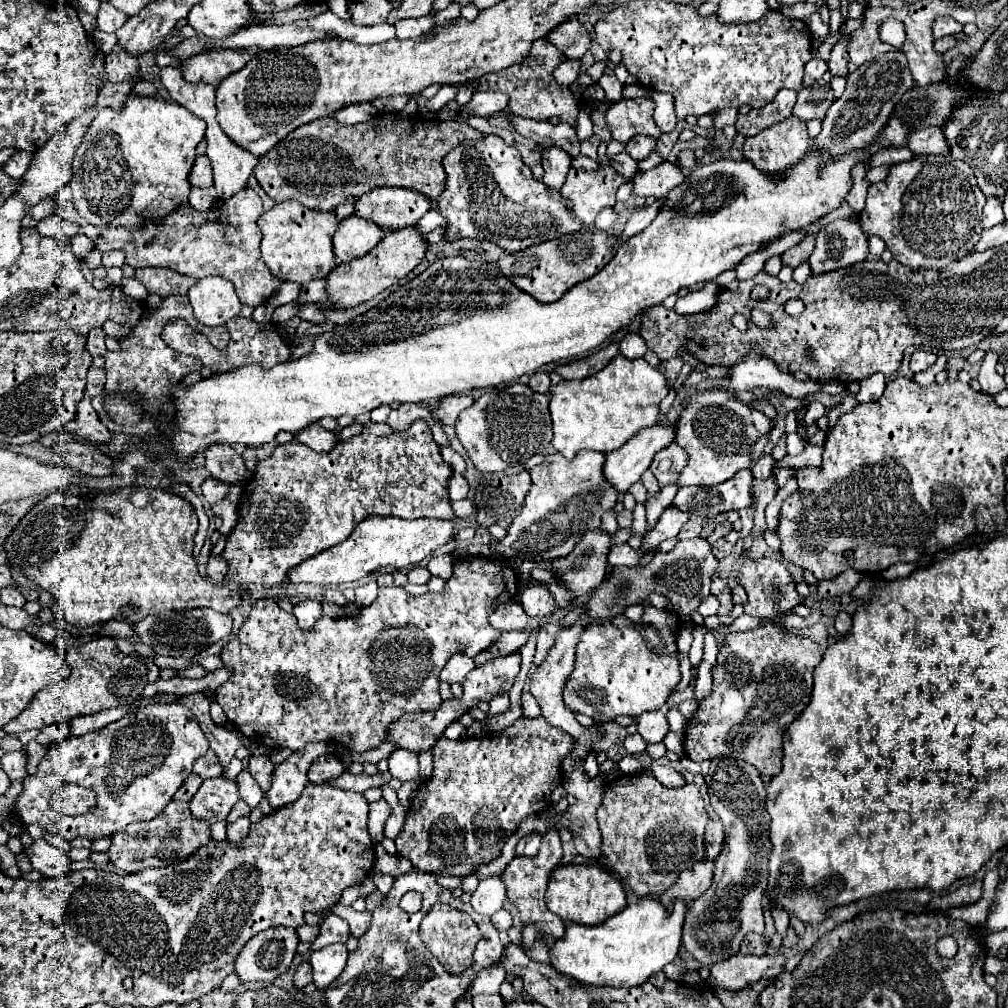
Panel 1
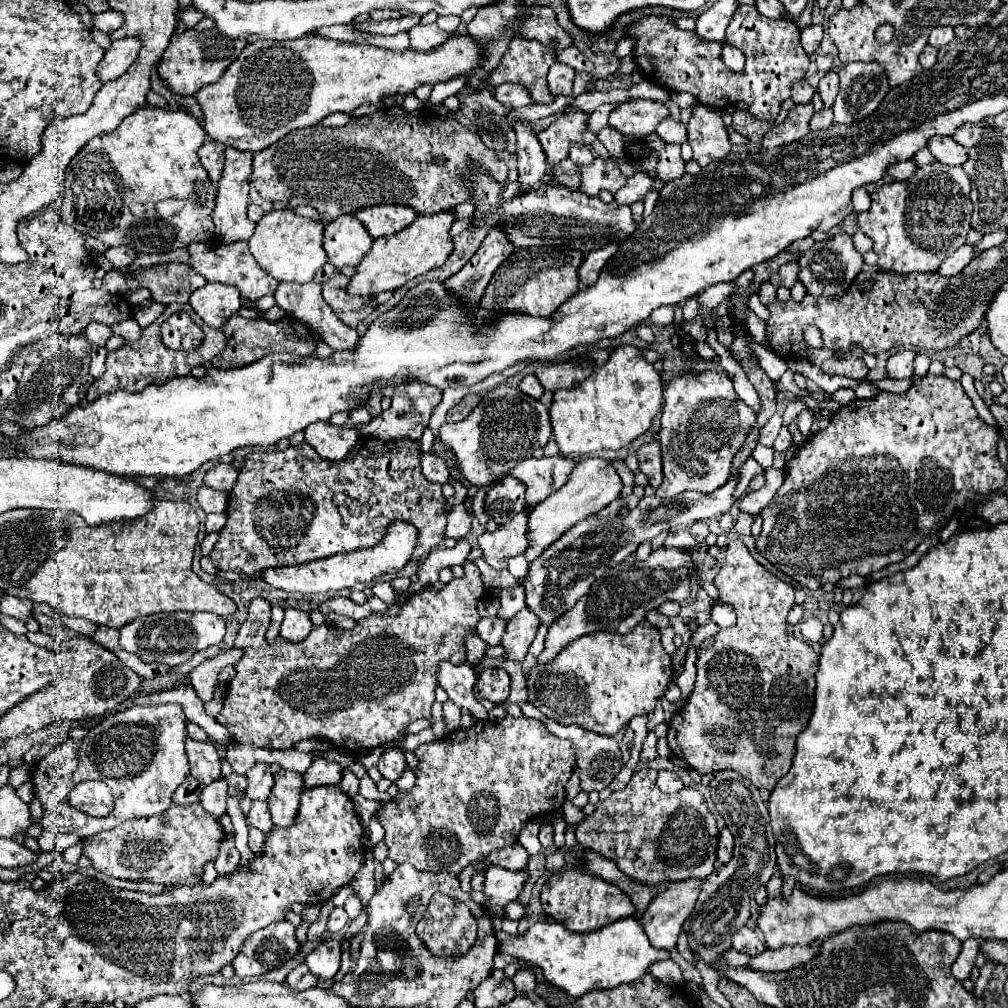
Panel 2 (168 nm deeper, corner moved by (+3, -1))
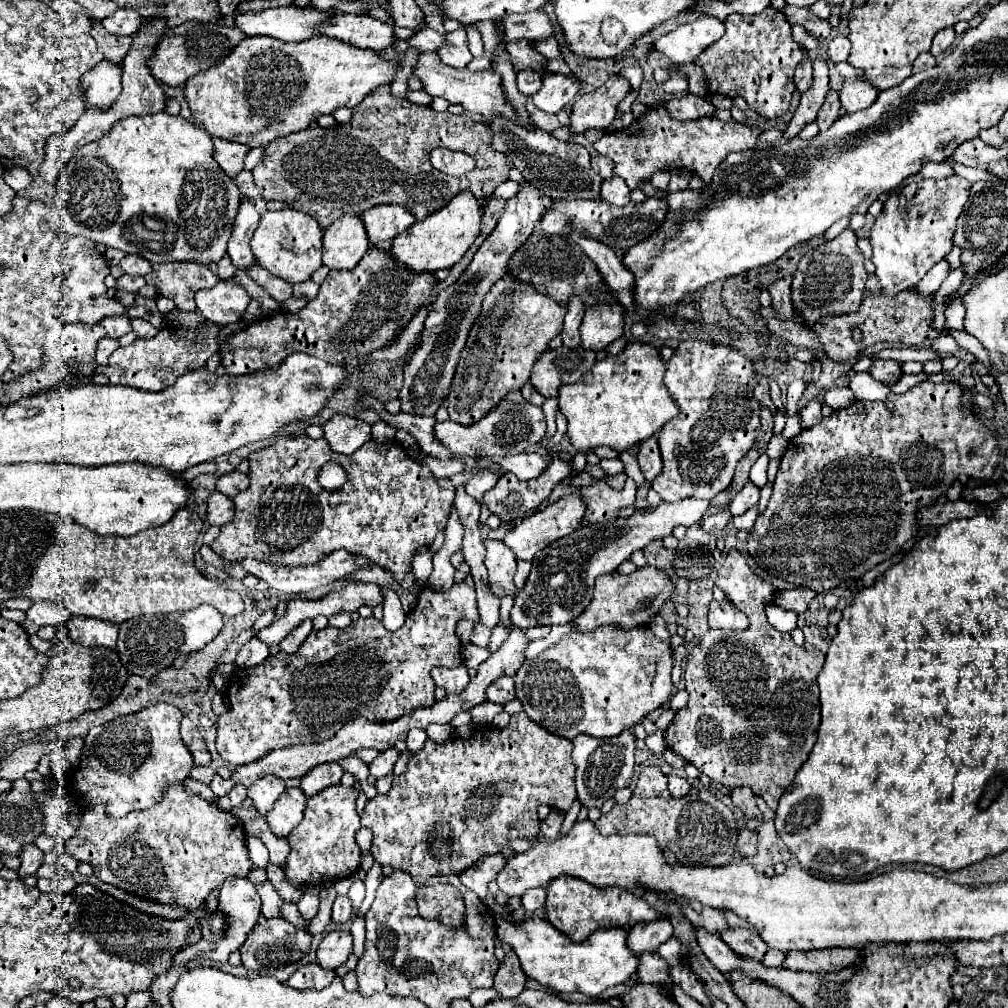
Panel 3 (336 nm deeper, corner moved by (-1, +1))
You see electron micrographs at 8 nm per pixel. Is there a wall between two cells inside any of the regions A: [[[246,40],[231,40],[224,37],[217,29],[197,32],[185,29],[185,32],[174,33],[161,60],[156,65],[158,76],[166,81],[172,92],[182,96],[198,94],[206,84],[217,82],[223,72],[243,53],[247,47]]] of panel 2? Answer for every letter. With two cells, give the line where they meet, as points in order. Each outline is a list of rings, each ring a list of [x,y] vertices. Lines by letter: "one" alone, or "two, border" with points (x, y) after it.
A: one

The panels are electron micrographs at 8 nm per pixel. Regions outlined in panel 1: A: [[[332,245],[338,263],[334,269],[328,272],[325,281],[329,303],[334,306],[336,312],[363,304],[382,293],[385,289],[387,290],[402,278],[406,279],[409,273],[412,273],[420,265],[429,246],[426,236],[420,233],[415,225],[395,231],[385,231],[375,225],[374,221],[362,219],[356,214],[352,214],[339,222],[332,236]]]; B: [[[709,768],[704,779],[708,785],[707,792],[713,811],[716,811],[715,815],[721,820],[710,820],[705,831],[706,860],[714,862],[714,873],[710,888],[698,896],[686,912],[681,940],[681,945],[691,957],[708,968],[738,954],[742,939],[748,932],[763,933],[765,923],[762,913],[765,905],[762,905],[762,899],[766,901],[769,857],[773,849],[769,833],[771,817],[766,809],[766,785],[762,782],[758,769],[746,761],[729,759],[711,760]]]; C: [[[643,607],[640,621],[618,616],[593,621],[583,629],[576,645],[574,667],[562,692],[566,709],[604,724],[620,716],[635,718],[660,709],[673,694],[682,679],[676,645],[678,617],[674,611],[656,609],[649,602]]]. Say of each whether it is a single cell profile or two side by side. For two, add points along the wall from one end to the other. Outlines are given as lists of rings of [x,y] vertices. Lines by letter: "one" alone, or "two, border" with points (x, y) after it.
A: two, border (386, 231), (380, 240), (361, 257), (356, 257), (348, 262), (340, 261), (338, 263)
B: two, border (721, 822), (724, 829), (724, 839), (722, 848), (714, 861)
C: one

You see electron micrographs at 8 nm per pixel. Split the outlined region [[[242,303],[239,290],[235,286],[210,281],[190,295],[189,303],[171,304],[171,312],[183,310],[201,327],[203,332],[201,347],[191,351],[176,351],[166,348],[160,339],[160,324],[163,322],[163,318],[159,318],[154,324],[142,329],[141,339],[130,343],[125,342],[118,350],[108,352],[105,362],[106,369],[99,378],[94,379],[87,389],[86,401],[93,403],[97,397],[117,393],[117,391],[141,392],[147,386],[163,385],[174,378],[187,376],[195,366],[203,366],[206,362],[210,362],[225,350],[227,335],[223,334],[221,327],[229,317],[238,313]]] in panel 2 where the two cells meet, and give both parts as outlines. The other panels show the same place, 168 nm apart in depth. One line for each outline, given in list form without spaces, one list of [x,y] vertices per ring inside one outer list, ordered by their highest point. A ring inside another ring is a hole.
[[[210,281],[190,295],[188,304],[207,326],[221,329],[229,317],[238,313],[242,303],[235,286]]]
[[[171,304],[171,312],[175,312],[175,310],[187,312],[201,327],[203,332],[201,347],[191,351],[176,351],[166,348],[160,339],[160,324],[163,322],[163,318],[159,318],[154,324],[142,329],[141,339],[130,343],[125,342],[118,350],[108,352],[104,373],[99,378],[95,378],[87,389],[86,401],[88,403],[95,402],[97,397],[102,397],[104,394],[117,393],[117,391],[141,392],[147,386],[163,385],[163,383],[174,380],[174,378],[187,376],[192,368],[203,366],[225,350],[227,335],[223,334],[221,329],[207,326],[202,318],[194,312],[190,304]]]

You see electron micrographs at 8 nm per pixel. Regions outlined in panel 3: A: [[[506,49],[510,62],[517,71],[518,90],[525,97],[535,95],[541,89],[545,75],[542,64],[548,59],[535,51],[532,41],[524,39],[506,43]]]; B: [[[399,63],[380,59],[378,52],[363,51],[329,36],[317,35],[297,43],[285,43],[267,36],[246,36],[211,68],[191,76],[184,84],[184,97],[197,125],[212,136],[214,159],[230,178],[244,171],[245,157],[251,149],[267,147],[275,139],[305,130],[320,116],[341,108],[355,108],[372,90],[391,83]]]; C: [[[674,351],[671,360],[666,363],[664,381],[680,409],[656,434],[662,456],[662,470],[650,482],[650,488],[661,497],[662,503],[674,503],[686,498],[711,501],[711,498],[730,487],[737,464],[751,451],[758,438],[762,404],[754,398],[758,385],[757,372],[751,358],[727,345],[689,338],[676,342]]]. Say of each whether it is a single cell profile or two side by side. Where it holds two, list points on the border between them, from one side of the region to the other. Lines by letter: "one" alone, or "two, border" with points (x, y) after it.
A: two, border (517, 72), (525, 67), (532, 67), (543, 75)
B: two, border (212, 137), (222, 137), (230, 141), (246, 143), (251, 148)
C: one

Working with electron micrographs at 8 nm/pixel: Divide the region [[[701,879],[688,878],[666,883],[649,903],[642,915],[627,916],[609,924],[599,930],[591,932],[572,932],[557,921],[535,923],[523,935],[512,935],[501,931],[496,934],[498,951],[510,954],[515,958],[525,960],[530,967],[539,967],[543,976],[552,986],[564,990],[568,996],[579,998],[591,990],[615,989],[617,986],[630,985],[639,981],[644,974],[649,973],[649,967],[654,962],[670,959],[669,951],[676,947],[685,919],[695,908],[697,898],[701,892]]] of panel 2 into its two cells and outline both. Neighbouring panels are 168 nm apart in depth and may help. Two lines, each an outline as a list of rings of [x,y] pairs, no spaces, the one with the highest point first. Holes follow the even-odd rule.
[[[688,878],[687,880],[678,880],[661,886],[660,891],[651,900],[648,908],[639,916],[652,946],[668,951],[676,947],[682,926],[685,919],[690,916],[695,908],[702,885],[701,879]]]
[[[638,915],[620,918],[599,930],[591,932],[572,932],[557,921],[545,921],[535,923],[523,935],[512,935],[501,931],[496,934],[498,951],[510,954],[515,958],[525,960],[530,967],[539,967],[543,970],[543,976],[552,986],[564,990],[568,996],[579,998],[582,994],[591,990],[615,989],[617,986],[630,985],[631,982],[639,981],[644,974],[649,973],[649,967],[654,962],[670,959],[668,950],[655,948],[649,943],[647,933],[643,928]]]

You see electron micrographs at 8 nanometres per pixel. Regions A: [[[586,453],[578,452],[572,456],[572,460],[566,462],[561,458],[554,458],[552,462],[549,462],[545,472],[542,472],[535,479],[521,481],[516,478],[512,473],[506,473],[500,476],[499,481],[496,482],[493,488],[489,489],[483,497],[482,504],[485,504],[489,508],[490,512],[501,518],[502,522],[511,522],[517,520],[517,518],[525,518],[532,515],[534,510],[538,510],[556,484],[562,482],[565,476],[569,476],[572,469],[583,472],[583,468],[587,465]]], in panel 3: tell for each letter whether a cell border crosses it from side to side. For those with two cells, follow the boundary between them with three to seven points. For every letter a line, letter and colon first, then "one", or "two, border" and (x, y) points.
A: one

